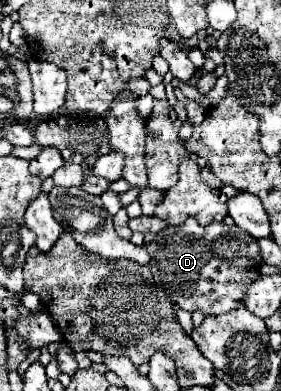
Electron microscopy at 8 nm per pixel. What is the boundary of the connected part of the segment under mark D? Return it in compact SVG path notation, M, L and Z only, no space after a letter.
M188 220L182 226L168 226L166 230L156 234L154 242L148 244L146 250L150 252L150 258L152 258L148 266L152 272L154 284L162 286L166 296L174 300L178 308L188 312L200 310L204 312L204 316L218 316L238 308L238 304L246 296L246 286L250 286L260 276L262 256L260 256L258 242L250 234L242 232L238 226L228 226L224 222L200 226L196 220Z

